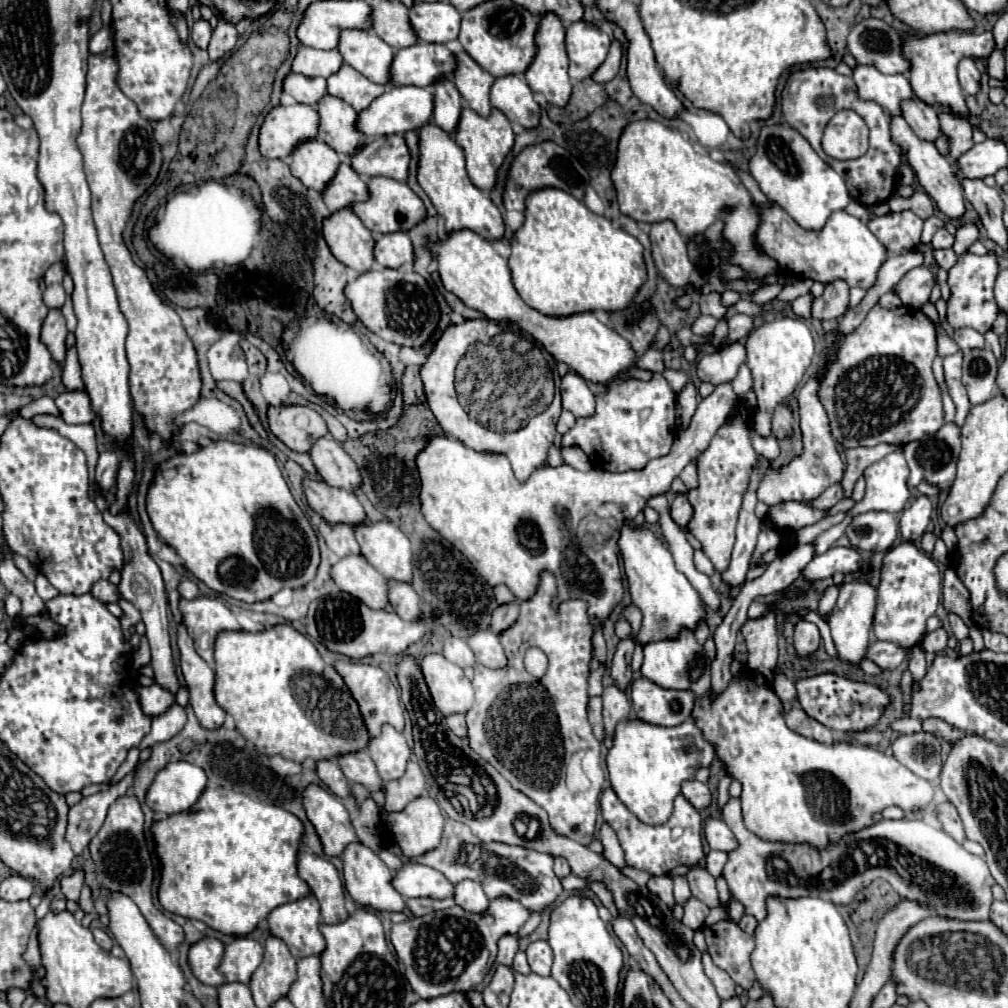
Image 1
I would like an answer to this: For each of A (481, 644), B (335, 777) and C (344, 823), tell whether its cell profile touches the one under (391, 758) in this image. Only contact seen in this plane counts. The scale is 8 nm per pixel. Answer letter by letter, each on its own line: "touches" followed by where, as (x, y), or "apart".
A: apart
B: apart
C: apart

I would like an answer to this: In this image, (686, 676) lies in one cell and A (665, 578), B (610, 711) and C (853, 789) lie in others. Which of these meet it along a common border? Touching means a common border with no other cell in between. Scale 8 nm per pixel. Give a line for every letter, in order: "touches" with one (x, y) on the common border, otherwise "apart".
A: touches (661, 639)
B: apart
C: touches (704, 694)

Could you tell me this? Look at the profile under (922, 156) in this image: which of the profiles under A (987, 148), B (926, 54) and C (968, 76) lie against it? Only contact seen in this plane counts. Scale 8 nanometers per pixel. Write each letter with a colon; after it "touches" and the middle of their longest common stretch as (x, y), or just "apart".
A: touches (954, 173)
B: apart
C: apart

